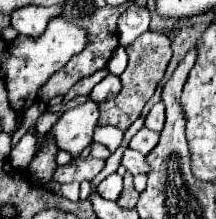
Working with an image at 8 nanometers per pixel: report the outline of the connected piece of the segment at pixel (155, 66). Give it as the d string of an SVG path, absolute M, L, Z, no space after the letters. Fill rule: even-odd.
M143 33L139 35L131 45L127 45L127 55L129 55L129 63L127 69L121 73L121 91L113 101L107 103L99 103L99 125L115 125L121 131L127 131L127 127L141 115L141 109L145 107L145 103L151 99L151 95L155 93L157 83L161 81L167 63L171 59L171 43L165 35L159 33Z

